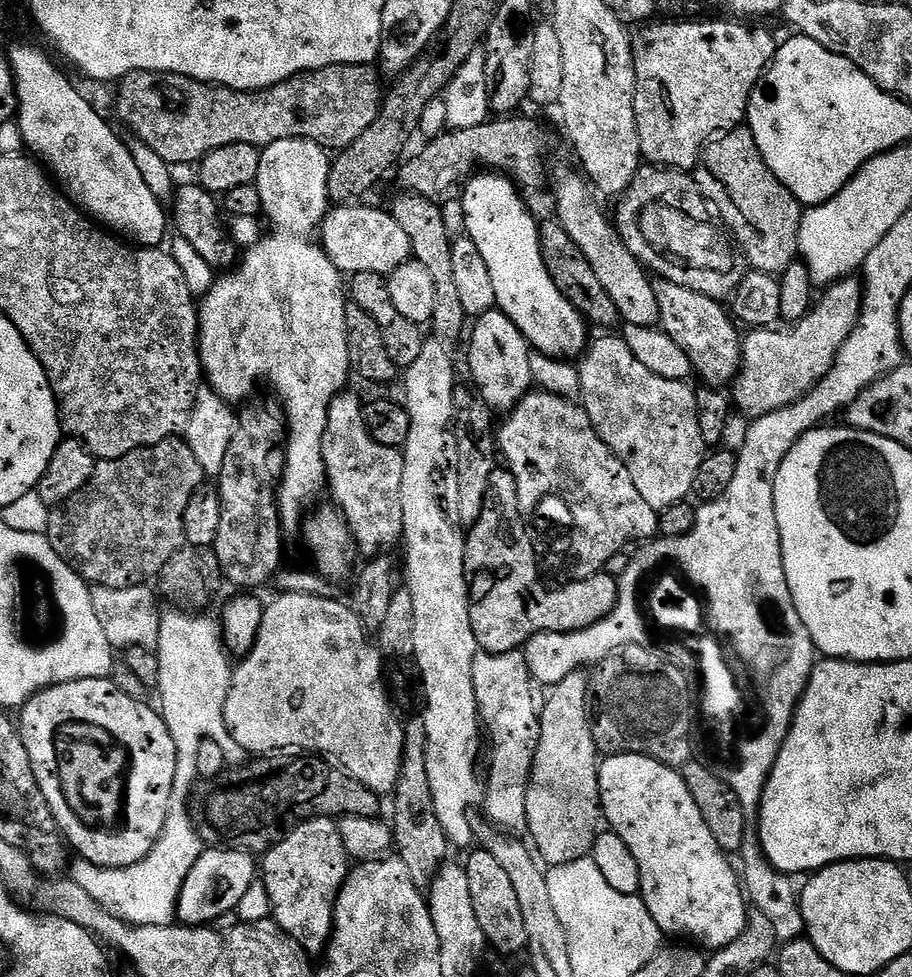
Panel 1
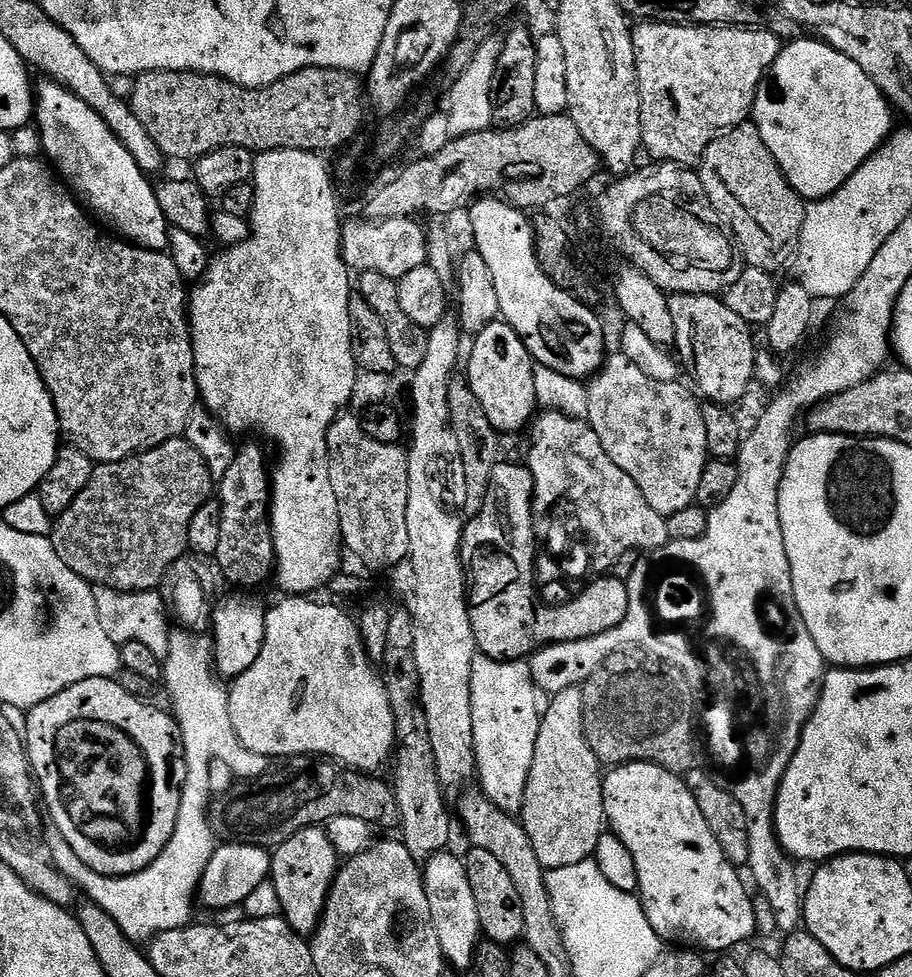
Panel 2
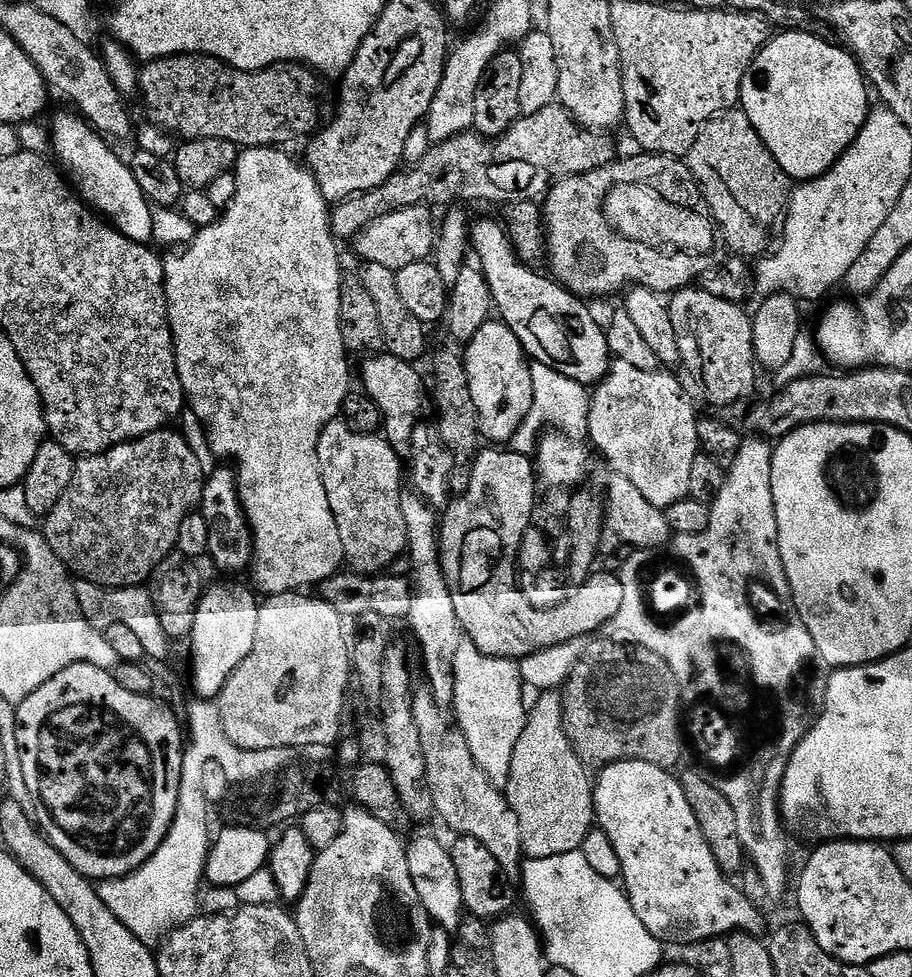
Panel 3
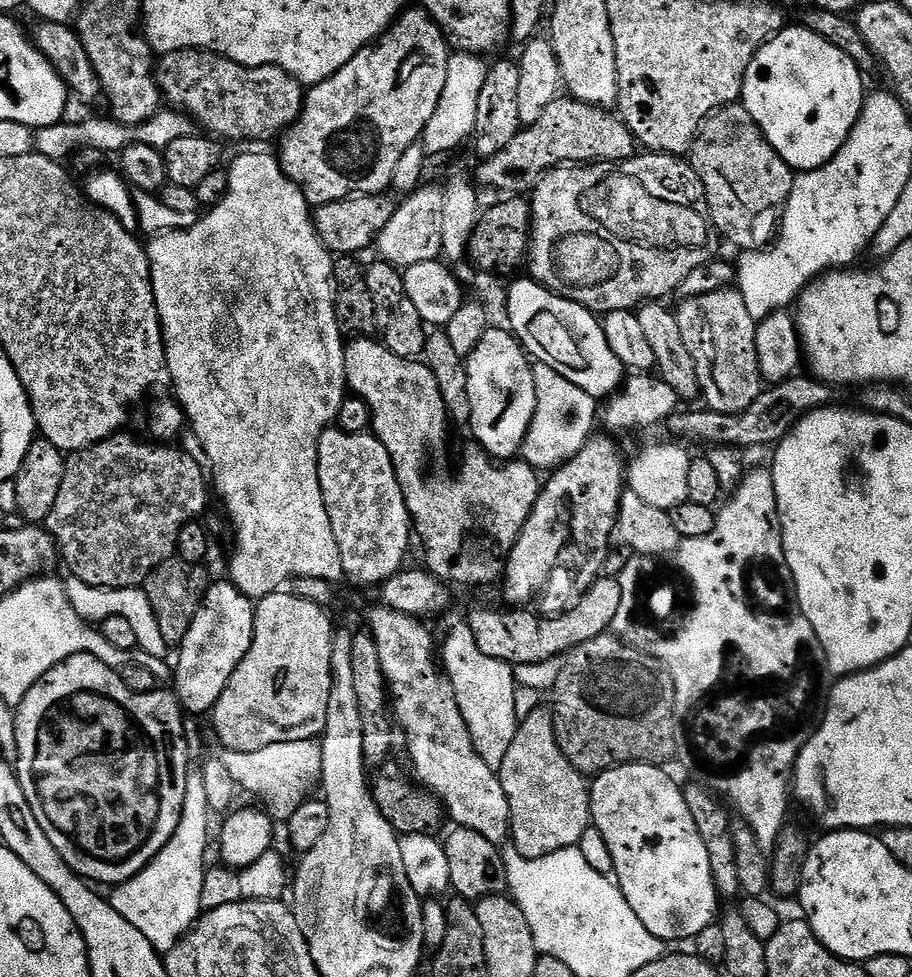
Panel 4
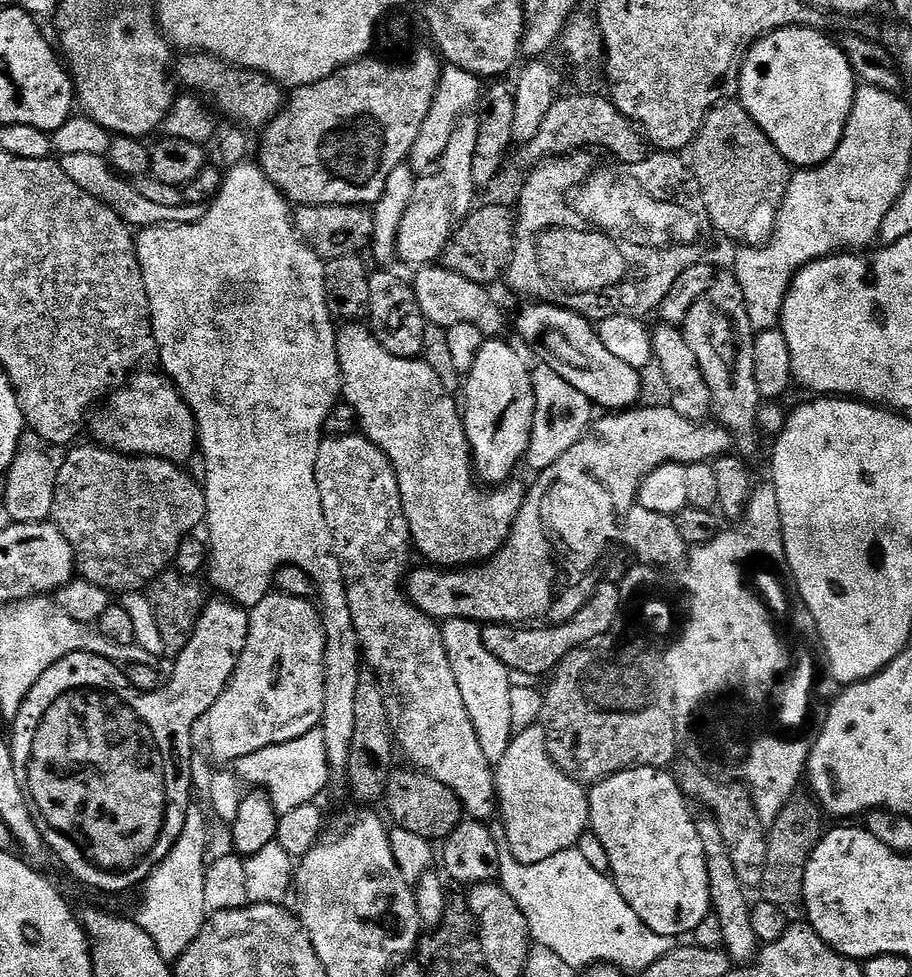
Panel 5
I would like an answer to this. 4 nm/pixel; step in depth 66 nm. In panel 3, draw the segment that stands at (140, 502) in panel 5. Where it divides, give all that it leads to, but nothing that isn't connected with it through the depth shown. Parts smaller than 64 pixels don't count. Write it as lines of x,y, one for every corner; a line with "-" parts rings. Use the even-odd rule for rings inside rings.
161,430
151,432
137,440
131,440
129,444
119,444
111,448
109,452
103,452
97,456
85,456
76,460
76,469
72,475
72,481
67,490
58,498
58,506
54,506
52,513
42,520
42,531
46,542
50,542
50,550
58,554
60,561
68,568
73,577
81,580
89,580
102,588
139,588
147,585
152,578
152,572
158,565
170,555
177,551
178,530
182,530
182,522
193,515
201,507
204,498
204,485
206,483
206,470
202,462
198,462
198,457
194,455
194,450
186,442
186,438
179,431

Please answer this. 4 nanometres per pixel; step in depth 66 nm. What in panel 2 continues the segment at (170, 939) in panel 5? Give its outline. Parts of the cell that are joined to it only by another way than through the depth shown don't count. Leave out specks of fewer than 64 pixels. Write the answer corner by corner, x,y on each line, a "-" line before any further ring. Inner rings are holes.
192,784
186,785
184,793
181,791
178,796
178,807
175,809
172,824
173,829
171,835
168,837
167,844
148,867
130,875
106,876
98,874
97,871
90,870
90,868
78,858
78,854
74,853
70,844
66,842
66,838
63,838
57,828
51,824
45,825
45,829
42,832
42,840
47,850
50,852
48,856
55,868
72,883
73,887
76,887
79,891
80,889
84,890
88,894
87,899
91,903
98,905
100,909
106,910
106,912
118,922
119,928
123,930
129,940
140,944
149,941
153,936
161,932
167,932
170,929
184,928
191,923
191,898
194,894
194,890
197,891
200,876
204,872
204,866
207,864
208,858
212,856
216,848
216,841
214,842
214,836
210,828
212,824
208,809
209,804
209,793
205,791
203,787
200,789
195,788

